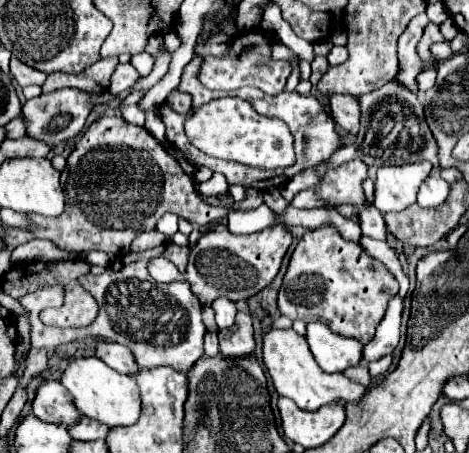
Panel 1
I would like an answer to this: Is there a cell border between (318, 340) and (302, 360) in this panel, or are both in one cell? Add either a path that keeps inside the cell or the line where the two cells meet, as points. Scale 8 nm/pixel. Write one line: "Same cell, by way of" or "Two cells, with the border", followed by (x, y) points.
Two cells, with the border (305, 336), (311, 354), (314, 356), (316, 363), (318, 363), (318, 365), (324, 371), (326, 371), (326, 373), (343, 373)

